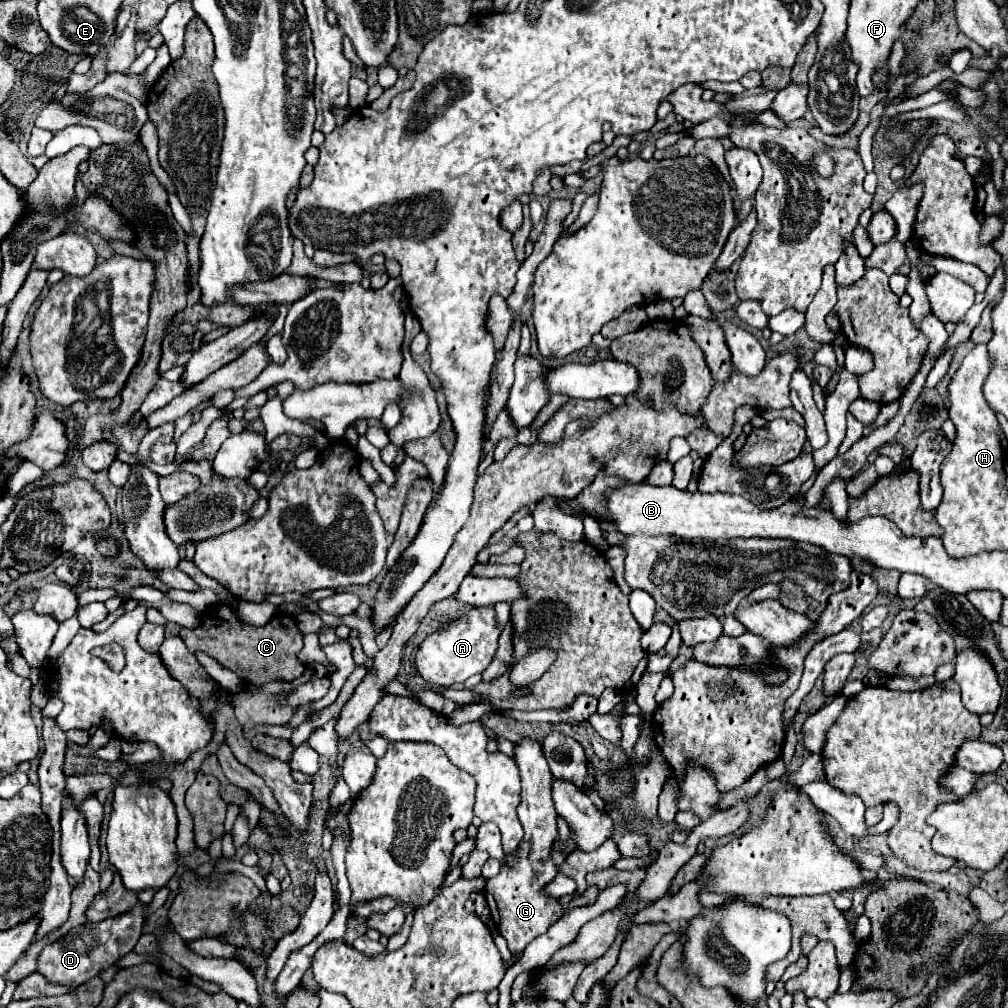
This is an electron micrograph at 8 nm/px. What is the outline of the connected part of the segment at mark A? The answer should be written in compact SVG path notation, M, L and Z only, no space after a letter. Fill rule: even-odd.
M492 605L476 607L466 617L454 621L444 631L426 637L426 641L420 645L416 653L416 661L414 661L416 669L426 681L438 687L462 685L470 675L482 673L488 667L488 663L496 653L498 637L500 637L500 627L494 621L494 607Z

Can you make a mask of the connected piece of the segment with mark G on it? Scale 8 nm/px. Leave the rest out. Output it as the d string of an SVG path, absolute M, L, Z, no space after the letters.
M524 737L522 741L514 743L514 761L520 769L522 777L522 795L518 805L518 819L524 827L524 843L520 845L516 855L508 855L508 867L486 881L486 901L492 911L492 919L498 931L508 941L508 949L524 951L524 947L536 939L538 935L546 933L552 923L556 923L564 909L558 905L556 899L550 899L544 893L544 887L556 877L558 867L550 855L550 847L558 835L556 829L556 809L550 797L550 783L552 773L548 771L548 763L544 759L542 747L538 741Z

